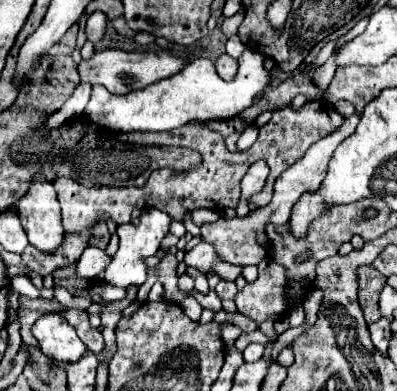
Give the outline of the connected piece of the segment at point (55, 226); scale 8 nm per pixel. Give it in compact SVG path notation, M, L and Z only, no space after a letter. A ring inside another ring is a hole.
M35 176L29 192L19 200L19 218L29 236L29 244L41 252L55 252L65 236L61 226L61 208L53 184Z

